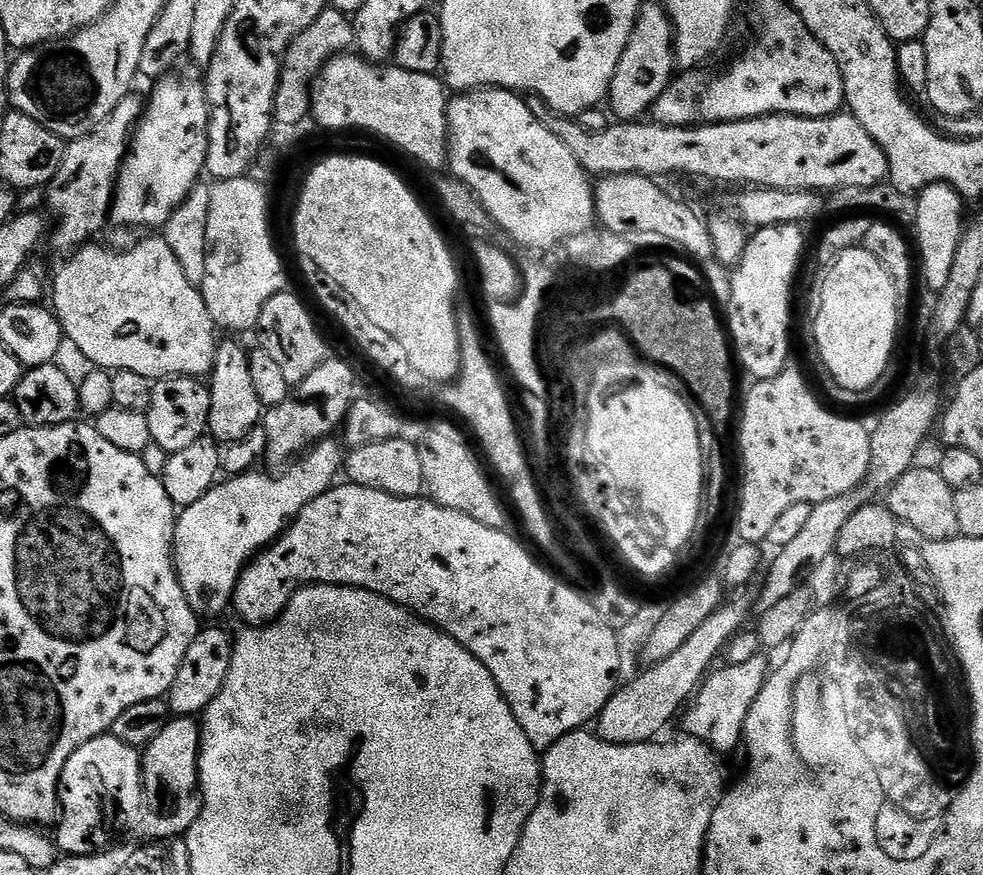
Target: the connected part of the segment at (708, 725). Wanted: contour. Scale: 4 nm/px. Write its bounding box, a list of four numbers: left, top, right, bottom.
[683,654,770,754]

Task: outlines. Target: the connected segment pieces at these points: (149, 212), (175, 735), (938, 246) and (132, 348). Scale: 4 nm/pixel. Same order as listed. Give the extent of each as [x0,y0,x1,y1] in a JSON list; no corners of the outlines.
[[110,74,208,230],[139,716,202,842],[916,184,964,294],[50,234,218,382]]

